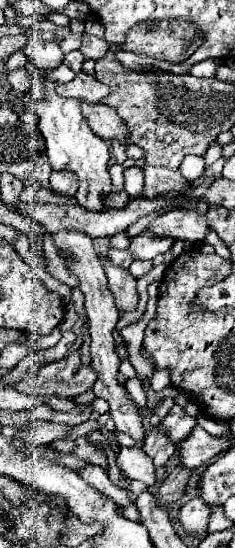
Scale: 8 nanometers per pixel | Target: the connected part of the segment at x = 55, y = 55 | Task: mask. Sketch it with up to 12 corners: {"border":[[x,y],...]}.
{"border":[[37,27],[31,35],[25,53],[37,67],[55,69],[63,61],[63,51],[55,41],[47,45],[35,41]]}

